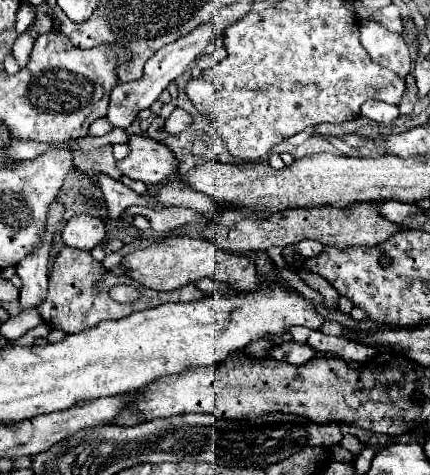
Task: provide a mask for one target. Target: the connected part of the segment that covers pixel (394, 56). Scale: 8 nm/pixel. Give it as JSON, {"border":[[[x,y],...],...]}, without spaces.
{"border":[[[367,19],[361,23],[361,45],[369,51],[375,63],[395,71],[399,77],[411,73],[411,51],[403,35],[391,33],[381,23]]]}

